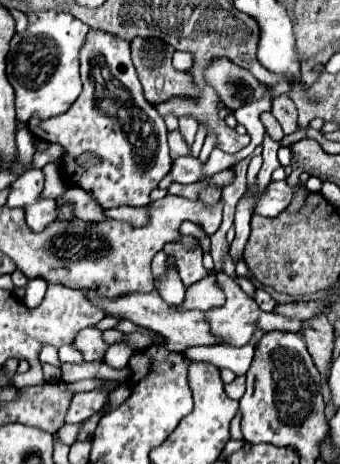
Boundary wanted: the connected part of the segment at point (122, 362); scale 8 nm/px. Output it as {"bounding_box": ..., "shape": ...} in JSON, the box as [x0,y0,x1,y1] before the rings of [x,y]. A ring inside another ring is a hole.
{"bounding_box":[103,344,131,369],"shape":[[[113,344],[109,346],[109,350],[105,352],[103,358],[104,363],[114,369],[122,369],[126,367],[129,358],[131,357],[131,348],[125,346],[125,344]]]}

